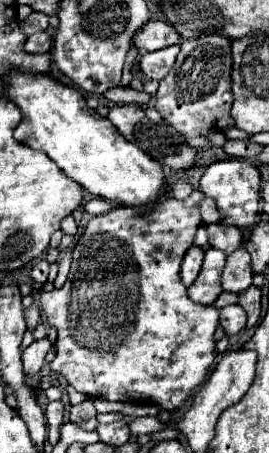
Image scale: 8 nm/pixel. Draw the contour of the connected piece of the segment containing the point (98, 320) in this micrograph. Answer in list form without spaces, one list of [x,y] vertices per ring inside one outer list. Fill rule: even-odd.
[[[193,191],[187,199],[173,199],[167,197],[161,203],[157,203],[151,211],[147,211],[145,215],[135,215],[137,211],[131,207],[115,207],[111,209],[107,215],[99,215],[93,217],[85,231],[79,235],[77,245],[73,247],[73,261],[71,261],[71,273],[65,281],[65,285],[61,289],[53,289],[49,293],[39,293],[39,305],[43,309],[43,315],[47,317],[49,325],[57,329],[57,355],[55,359],[49,363],[51,371],[61,373],[71,387],[75,387],[77,391],[85,393],[85,395],[93,395],[99,399],[107,399],[107,401],[125,401],[125,403],[153,403],[159,405],[161,409],[167,409],[171,413],[175,413],[179,409],[179,405],[193,393],[193,389],[197,389],[205,377],[209,367],[215,361],[215,341],[213,341],[213,333],[217,329],[219,323],[219,311],[215,307],[205,307],[199,303],[193,303],[187,297],[187,287],[183,285],[181,277],[179,277],[179,265],[183,261],[185,251],[193,245],[193,237],[197,227],[201,225],[201,217],[199,217],[199,201],[205,195],[201,191]]]

